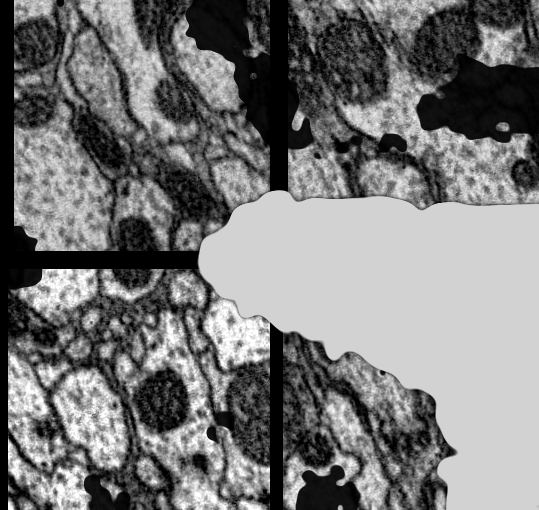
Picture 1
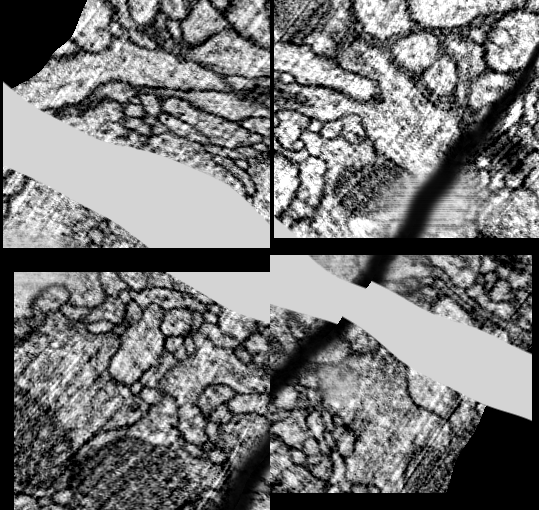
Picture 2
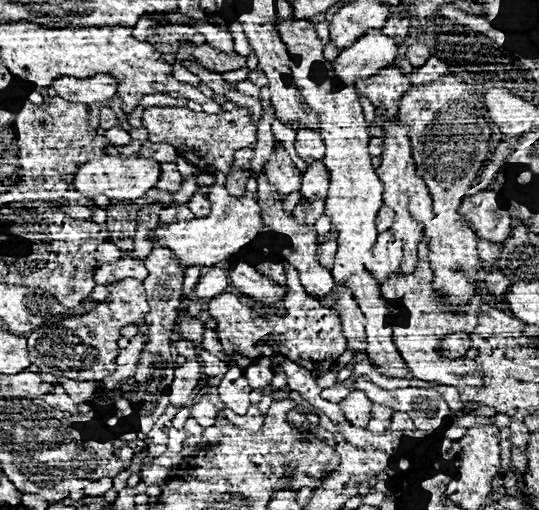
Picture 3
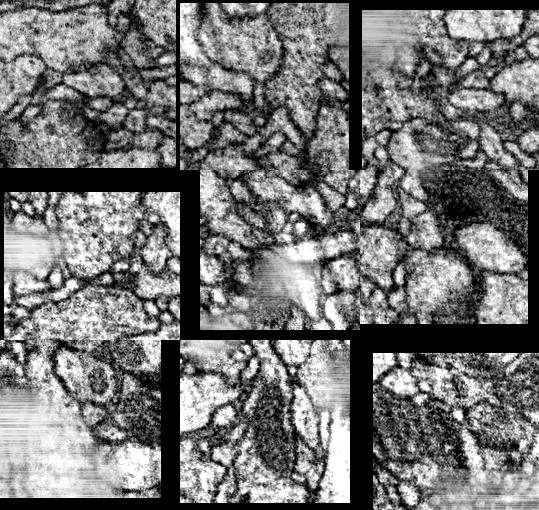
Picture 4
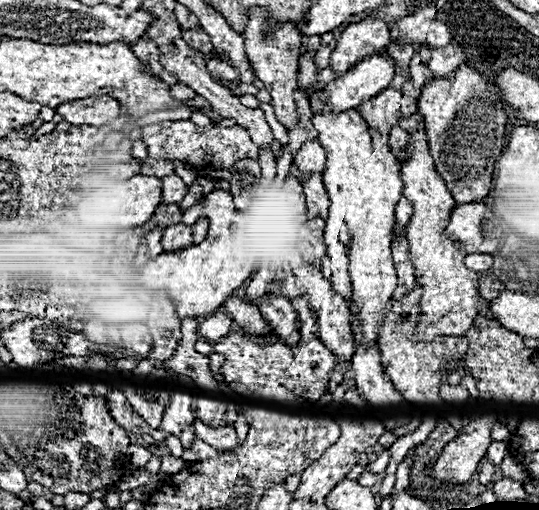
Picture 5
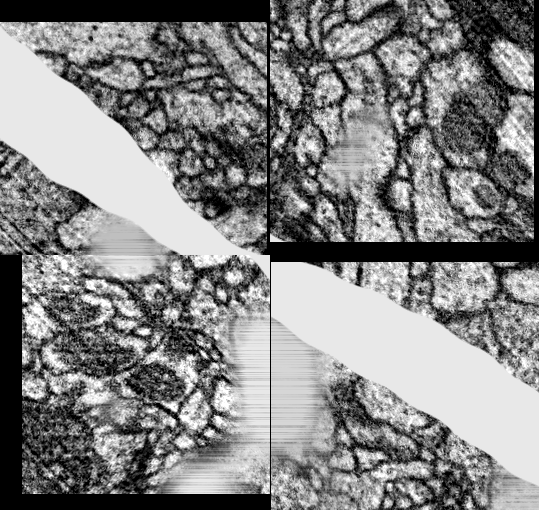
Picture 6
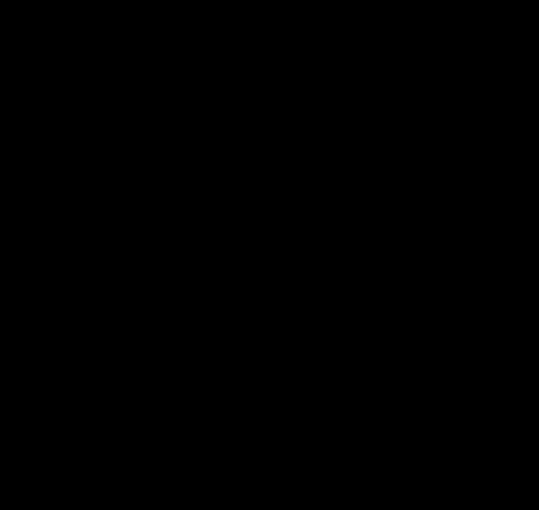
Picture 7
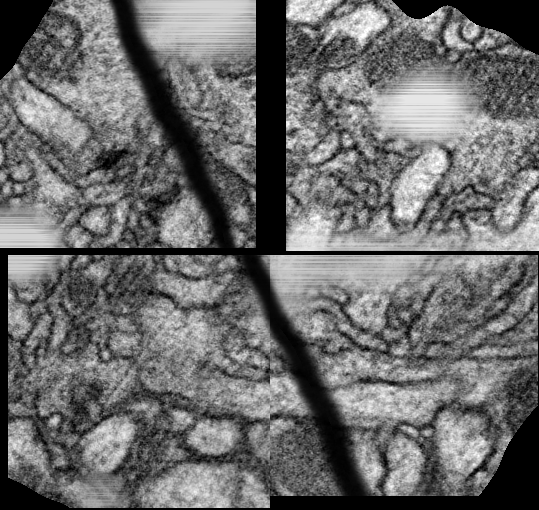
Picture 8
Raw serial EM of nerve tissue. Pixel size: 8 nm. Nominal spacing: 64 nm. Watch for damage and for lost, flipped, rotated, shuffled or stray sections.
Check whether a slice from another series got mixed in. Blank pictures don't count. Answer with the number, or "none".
1

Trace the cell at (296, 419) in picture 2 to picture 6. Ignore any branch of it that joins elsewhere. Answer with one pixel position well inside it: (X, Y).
(149, 418)

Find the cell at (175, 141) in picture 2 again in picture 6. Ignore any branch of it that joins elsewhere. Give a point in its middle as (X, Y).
(233, 123)

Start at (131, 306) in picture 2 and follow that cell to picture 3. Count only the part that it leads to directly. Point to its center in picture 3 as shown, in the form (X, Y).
(128, 151)

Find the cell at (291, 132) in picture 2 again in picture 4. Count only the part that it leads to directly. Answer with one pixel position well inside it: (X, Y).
(339, 309)

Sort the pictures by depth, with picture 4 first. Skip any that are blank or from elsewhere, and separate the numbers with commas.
4, 6, 5, 3, 8, 2

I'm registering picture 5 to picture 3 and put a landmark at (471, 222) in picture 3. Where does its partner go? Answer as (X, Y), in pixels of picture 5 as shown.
(463, 236)

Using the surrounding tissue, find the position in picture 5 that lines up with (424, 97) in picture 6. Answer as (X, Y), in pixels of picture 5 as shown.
(423, 126)

